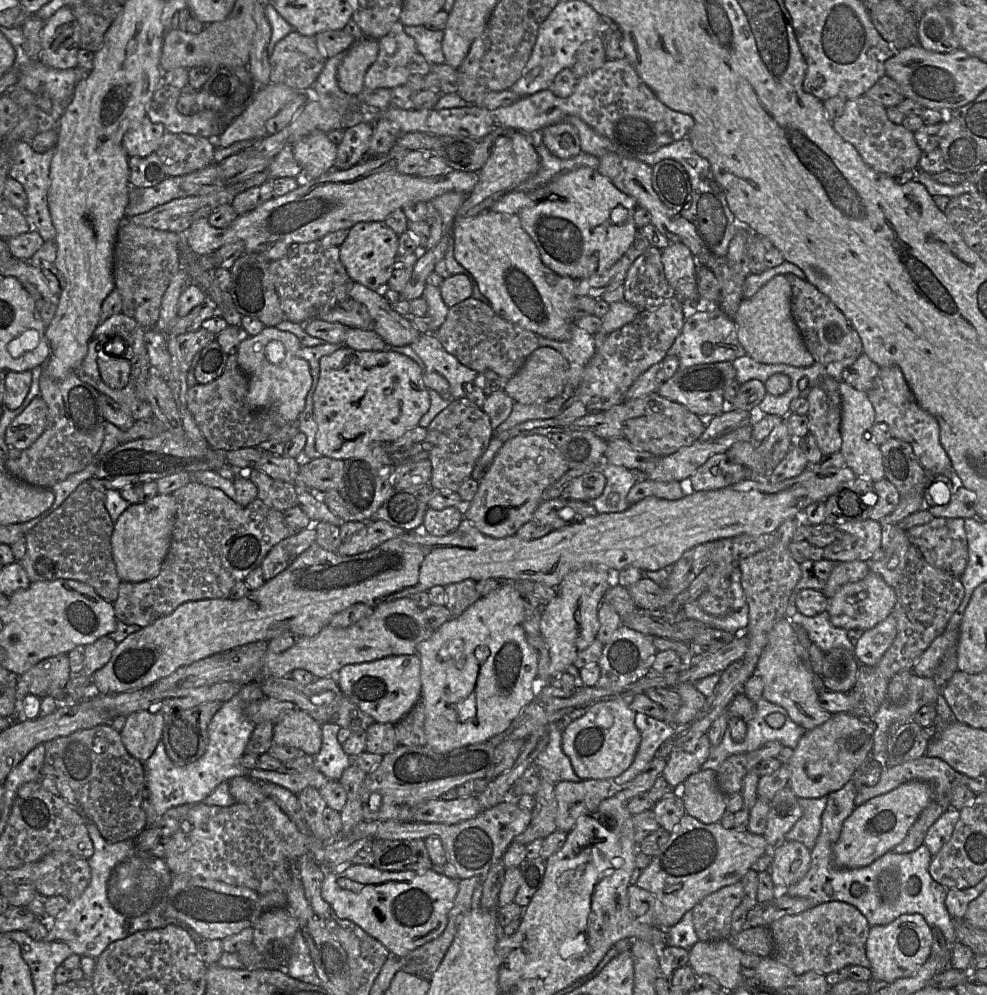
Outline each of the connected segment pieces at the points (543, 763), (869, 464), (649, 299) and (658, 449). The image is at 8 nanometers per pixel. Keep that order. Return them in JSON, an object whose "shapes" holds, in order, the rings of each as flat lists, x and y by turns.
{"shapes":[[[556,723,550,725,549,742,545,749,536,757,530,770,551,781,579,782,581,779,575,773,569,757,561,746,562,733]],[[840,382,842,418,841,418,841,437,842,447,840,453,844,456,846,466,852,469,857,477,866,478,872,482,877,482,885,478,880,446,877,445,869,436,875,424,875,410,866,392,859,391,845,383]],[[649,247,641,254,628,270,623,283,624,300,636,306,640,312,655,309,661,306,667,299,675,296,673,288,668,283,661,262,661,250]],[[657,393,615,405,606,411,619,420,623,437,638,449,657,457,671,455,697,441,706,429,706,423,682,404,671,401]]]}

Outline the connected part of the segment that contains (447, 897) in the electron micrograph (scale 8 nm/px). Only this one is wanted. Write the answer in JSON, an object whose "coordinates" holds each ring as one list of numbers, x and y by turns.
{"coordinates":[[345,863,340,869,326,871,321,895,341,919,348,919,381,942,397,957,438,937,448,923,448,913,454,905,459,879,449,878,432,869,383,871,373,865]]}

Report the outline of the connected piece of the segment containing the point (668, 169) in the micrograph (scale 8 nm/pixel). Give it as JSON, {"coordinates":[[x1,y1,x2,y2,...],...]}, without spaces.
{"coordinates":[[672,159,654,165,652,187,669,212,681,216,691,205,691,183,683,166]]}

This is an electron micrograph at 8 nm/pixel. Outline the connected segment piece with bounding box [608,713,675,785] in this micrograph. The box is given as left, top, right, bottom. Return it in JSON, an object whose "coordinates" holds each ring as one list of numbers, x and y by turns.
{"coordinates":[[643,713,635,714,635,725,641,735,638,750,633,762,622,774,614,779,608,779,612,780,615,785,626,784,643,771,656,756,661,744,675,731,674,725]]}

